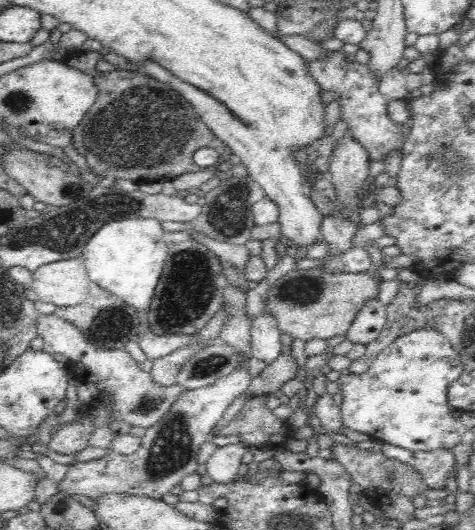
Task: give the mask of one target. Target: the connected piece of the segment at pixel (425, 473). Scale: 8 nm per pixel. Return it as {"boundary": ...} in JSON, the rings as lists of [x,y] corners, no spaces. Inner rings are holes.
{"boundary":[[[381,442],[381,454],[387,459],[411,466],[423,478],[427,489],[435,489],[435,491],[445,489],[447,477],[449,477],[449,473],[453,469],[453,464],[456,463],[450,449],[412,452],[408,449],[401,449],[395,447],[395,445]]]}

